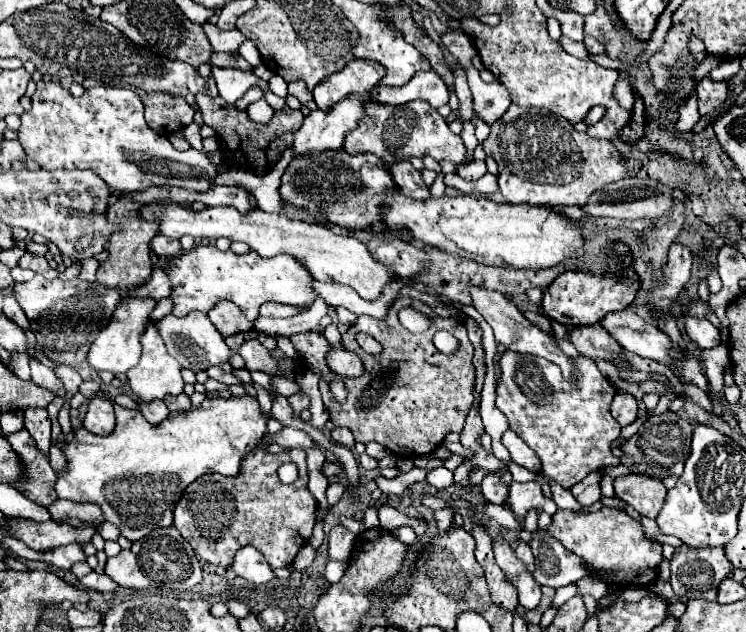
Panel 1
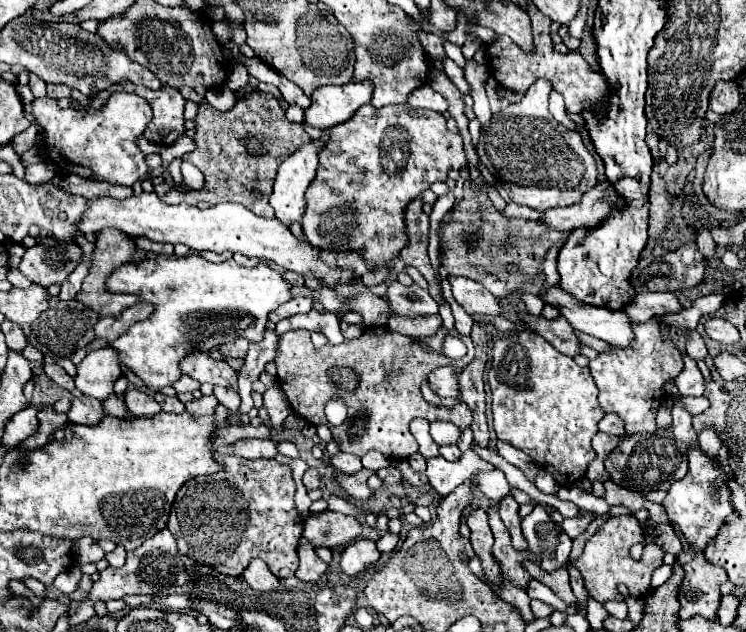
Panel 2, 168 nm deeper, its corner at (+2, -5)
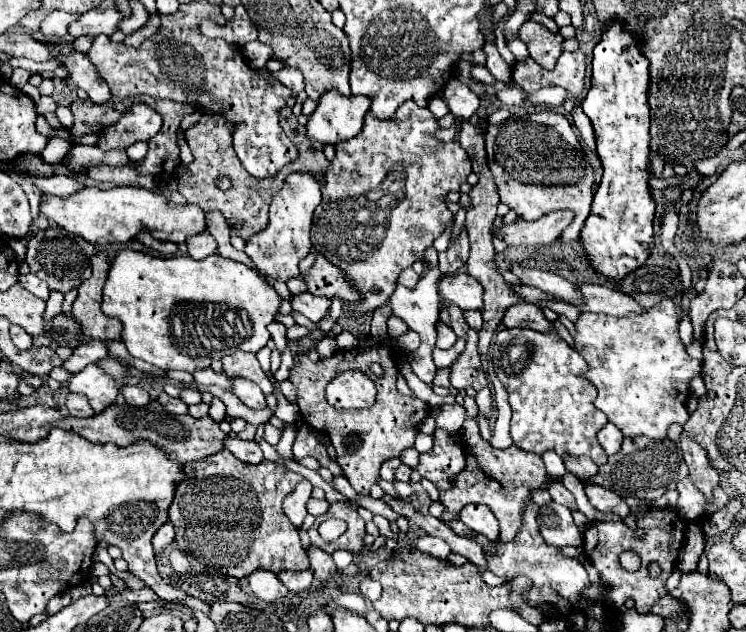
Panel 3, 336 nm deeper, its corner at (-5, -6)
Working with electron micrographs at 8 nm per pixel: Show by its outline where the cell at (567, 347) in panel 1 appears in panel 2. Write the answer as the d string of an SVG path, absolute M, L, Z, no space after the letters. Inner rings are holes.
M524 293L521 296L521 299L525 304L526 311L530 314L533 314L534 316L541 316L540 314L542 312L543 305L545 305L542 299L538 297L538 295L534 295L531 293Z

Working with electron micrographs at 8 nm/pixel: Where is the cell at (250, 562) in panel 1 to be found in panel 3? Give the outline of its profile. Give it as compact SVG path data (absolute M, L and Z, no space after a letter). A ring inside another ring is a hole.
M257 570L249 576L249 586L253 594L265 602L279 600L287 594L287 586L279 580L279 576L271 570Z

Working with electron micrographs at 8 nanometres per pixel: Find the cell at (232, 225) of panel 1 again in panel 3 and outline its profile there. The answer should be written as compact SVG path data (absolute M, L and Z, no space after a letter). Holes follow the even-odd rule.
M83 188L69 198L47 196L41 204L41 212L47 220L55 222L59 228L85 238L91 244L125 244L133 240L137 234L151 232L155 240L161 242L187 242L187 238L205 234L207 220L205 212L193 204L175 204L171 206L163 194L143 190L143 188Z

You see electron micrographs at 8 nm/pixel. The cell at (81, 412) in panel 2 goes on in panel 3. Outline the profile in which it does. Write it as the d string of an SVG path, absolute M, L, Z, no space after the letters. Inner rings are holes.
M69 394L65 406L71 416L77 416L77 418L93 416L93 408L89 406L89 400L85 398L85 394Z

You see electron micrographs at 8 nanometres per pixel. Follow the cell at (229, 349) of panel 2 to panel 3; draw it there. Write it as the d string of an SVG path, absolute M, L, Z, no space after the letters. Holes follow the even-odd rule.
M239 350L231 356L225 356L221 362L223 362L223 370L227 376L241 376L241 378L253 380L257 386L261 386L261 390L265 394L271 394L271 390L273 390L271 380L263 374L263 370L259 368L259 362L253 354Z

